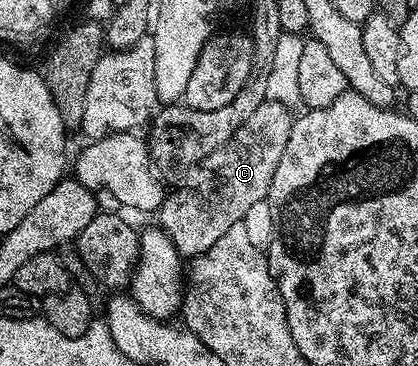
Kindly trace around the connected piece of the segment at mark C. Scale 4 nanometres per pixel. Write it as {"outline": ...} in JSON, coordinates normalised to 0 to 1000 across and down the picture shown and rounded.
{"outline":[[[636,270],[620,281],[591,336],[459,464],[462,486],[397,536],[380,574],[380,615],[419,664],[435,708],[486,697],[495,675],[524,656],[524,642],[584,607],[596,568],[641,541],[658,456],[667,456],[667,434],[677,434],[687,413],[687,380],[696,380],[706,320],[691,309],[699,309],[694,290],[665,276]]]}

